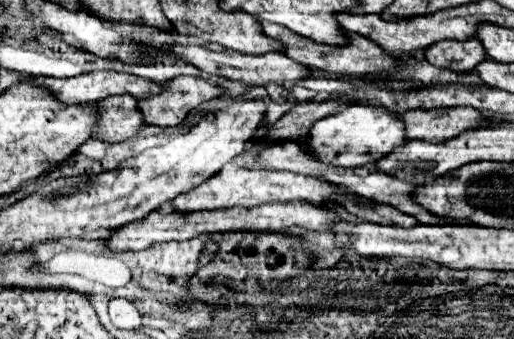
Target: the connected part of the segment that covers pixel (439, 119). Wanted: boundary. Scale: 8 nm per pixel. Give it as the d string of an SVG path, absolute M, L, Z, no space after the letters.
M447 107L447 109L413 109L401 113L407 127L407 139L421 139L439 143L453 139L453 135L483 125L479 111L471 107Z

